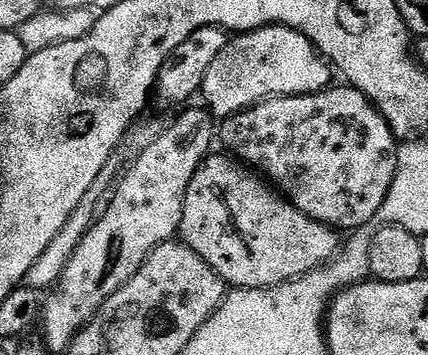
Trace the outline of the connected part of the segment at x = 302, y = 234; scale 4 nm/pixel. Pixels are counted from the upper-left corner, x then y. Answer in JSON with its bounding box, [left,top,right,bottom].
[179,154,342,288]

